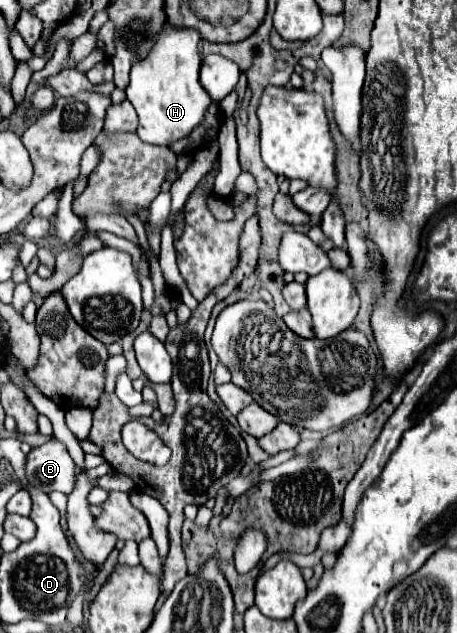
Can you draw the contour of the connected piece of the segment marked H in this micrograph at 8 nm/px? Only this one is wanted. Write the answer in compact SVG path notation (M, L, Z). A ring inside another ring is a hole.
M163 24L153 48L141 60L131 66L131 80L127 86L127 100L133 104L139 116L137 136L155 146L167 146L171 140L185 138L203 120L203 112L211 104L211 96L199 82L199 52L201 34L197 28L175 28Z

